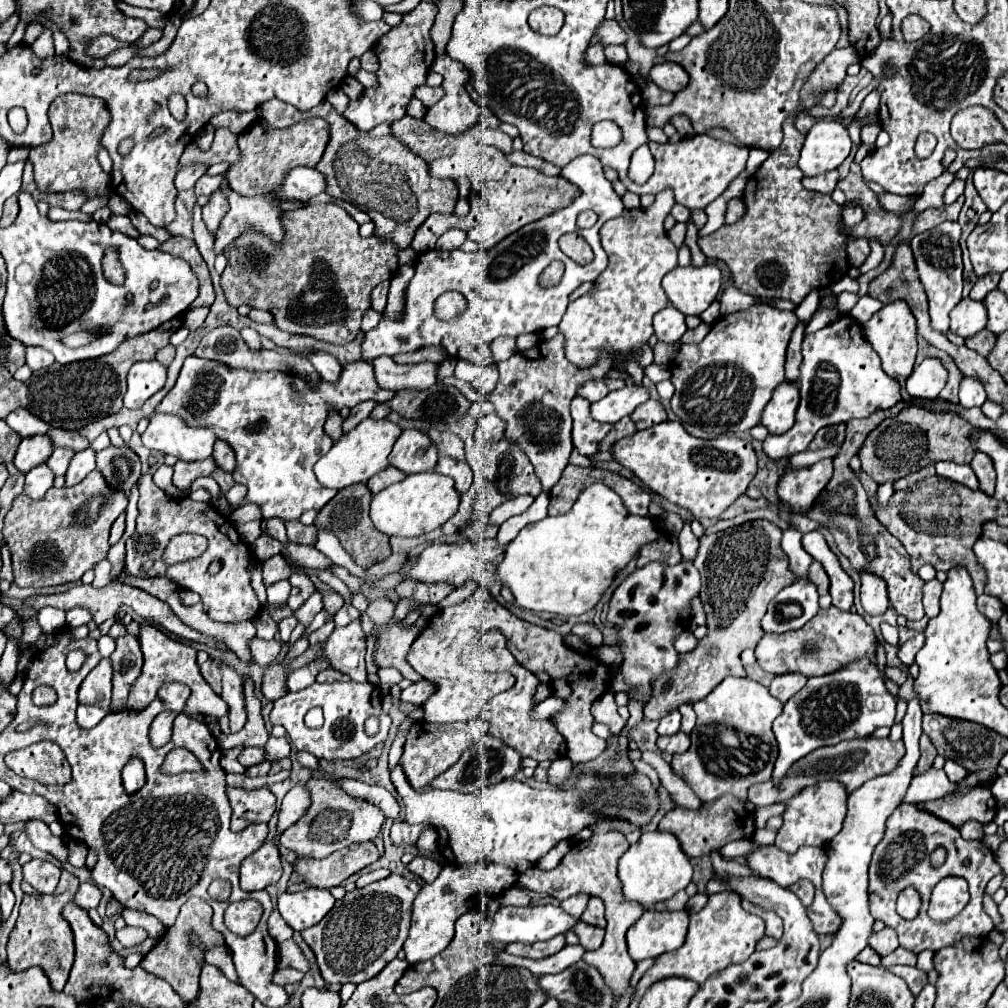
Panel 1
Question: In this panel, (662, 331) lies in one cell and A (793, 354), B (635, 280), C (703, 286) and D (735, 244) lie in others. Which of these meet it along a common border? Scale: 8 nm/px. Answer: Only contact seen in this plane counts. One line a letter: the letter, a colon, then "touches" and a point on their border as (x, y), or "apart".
A: apart
B: touches (654, 316)
C: touches (677, 309)
D: apart

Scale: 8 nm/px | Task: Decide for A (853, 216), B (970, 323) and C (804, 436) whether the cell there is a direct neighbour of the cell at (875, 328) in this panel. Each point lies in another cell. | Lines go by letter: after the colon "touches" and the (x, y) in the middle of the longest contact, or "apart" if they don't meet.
A: apart
B: apart
C: touches (877, 354)

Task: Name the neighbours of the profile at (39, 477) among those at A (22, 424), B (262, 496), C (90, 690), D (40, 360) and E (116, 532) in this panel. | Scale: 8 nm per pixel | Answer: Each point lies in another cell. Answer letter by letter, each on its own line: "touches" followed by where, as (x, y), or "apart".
A: apart
B: apart
C: apart
D: apart
E: apart

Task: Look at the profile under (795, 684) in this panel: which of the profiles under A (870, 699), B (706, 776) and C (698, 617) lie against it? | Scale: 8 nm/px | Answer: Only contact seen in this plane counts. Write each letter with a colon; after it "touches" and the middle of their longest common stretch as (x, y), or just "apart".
A: touches (797, 691)
B: touches (774, 696)
C: apart

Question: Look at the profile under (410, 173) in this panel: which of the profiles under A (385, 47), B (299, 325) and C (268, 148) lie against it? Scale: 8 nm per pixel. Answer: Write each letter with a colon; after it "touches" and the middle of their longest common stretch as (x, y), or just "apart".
A: touches (359, 128)
B: touches (386, 239)
C: touches (302, 120)

